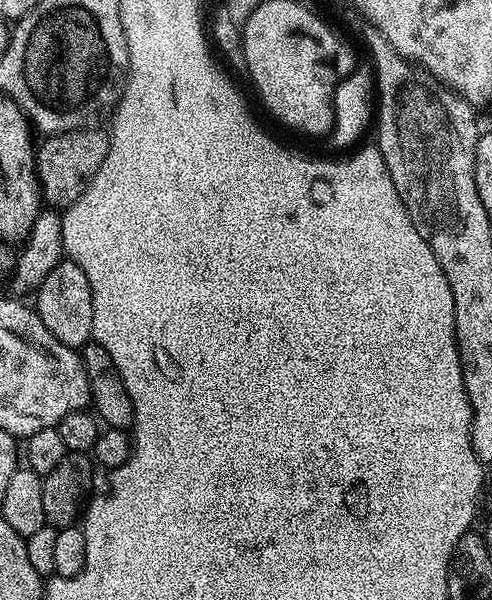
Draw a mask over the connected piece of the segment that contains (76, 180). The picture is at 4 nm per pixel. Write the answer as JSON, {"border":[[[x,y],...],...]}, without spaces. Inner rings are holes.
{"border":[[[87,128],[73,130],[67,134],[52,134],[46,142],[37,147],[34,168],[38,171],[38,185],[42,187],[45,205],[50,208],[65,208],[72,205],[81,196],[92,176],[104,164],[104,156],[108,156],[110,139],[105,129]]]}

